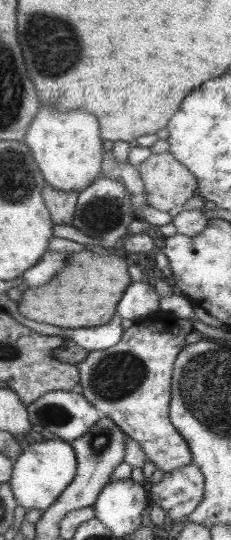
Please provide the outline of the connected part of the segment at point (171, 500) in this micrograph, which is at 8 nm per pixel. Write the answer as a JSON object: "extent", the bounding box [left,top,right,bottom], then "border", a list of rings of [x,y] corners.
{"extent":[151,463,202,522],"border":[[[190,463],[164,473],[162,479],[151,486],[151,503],[162,508],[171,522],[193,511],[201,499],[202,487],[202,473]]]}

